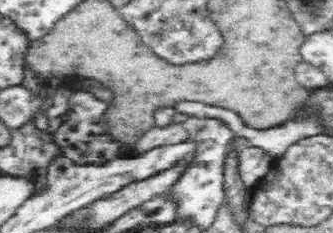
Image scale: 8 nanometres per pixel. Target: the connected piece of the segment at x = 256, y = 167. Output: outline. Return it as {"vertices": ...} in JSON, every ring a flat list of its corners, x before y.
{"vertices":[[242,148,240,159,240,176,243,180,243,201,241,201,241,209,248,209,253,201,252,193,254,192,254,185,264,177,272,173,272,166,275,161,263,149]]}

